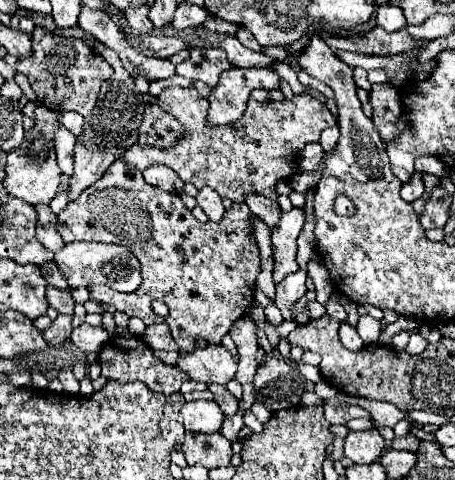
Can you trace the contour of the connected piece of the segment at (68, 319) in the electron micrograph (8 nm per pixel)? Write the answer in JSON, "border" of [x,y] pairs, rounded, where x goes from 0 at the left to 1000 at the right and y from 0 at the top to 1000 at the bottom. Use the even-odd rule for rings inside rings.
{"border":[[[127,658],[114,671],[114,679],[101,683],[92,696],[105,713],[114,713],[114,721],[132,721],[154,704],[154,692],[158,692],[158,658]]]}

